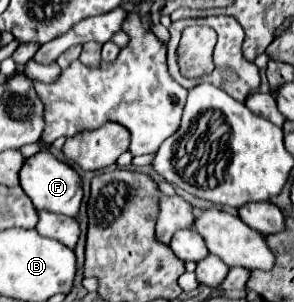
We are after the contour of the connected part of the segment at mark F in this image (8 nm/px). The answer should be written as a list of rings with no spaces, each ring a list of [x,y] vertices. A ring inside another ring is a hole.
[[[38,152],[36,156],[26,158],[26,162],[20,170],[20,186],[30,196],[36,210],[58,212],[58,214],[74,216],[74,218],[78,216],[78,210],[80,210],[80,204],[84,198],[82,180],[72,166],[68,166],[66,162],[60,162],[50,152]]]

